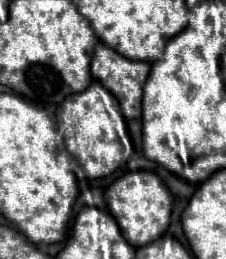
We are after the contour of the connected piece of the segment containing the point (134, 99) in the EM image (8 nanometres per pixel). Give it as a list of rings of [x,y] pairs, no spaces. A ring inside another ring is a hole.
[[[96,44],[92,56],[92,78],[118,98],[122,114],[126,118],[140,118],[142,114],[142,86],[146,82],[148,72],[148,62],[124,58],[106,44]]]

